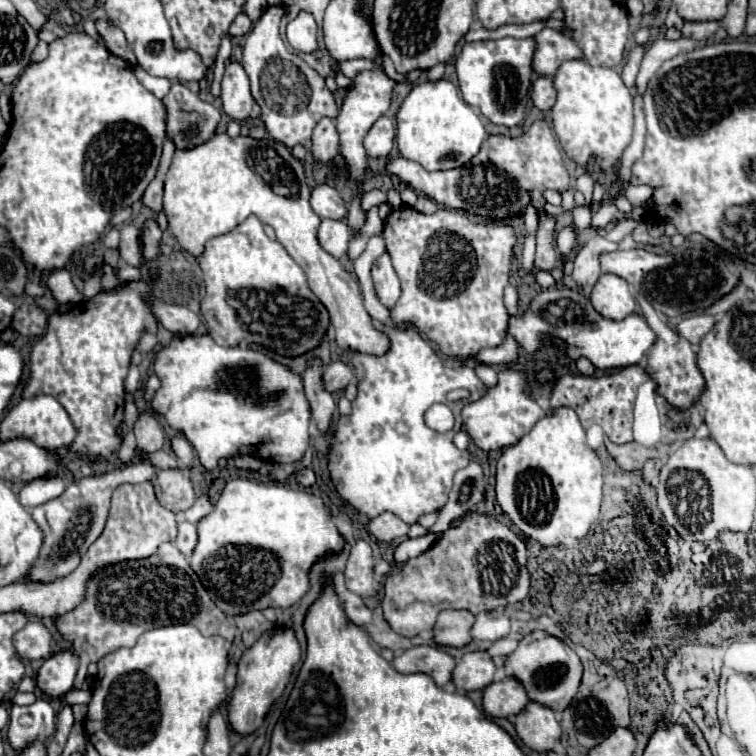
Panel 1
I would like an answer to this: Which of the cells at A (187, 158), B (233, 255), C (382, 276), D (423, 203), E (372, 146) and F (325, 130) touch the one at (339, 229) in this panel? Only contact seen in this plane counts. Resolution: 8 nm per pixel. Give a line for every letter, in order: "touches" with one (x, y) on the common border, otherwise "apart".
A: touches (322, 247)
B: apart
C: apart
D: apart
E: apart
F: apart

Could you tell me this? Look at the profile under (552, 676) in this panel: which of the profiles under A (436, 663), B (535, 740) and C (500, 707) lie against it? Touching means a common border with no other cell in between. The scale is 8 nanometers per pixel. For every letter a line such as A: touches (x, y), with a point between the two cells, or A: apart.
A: apart
B: touches (545, 705)
C: touches (521, 684)

